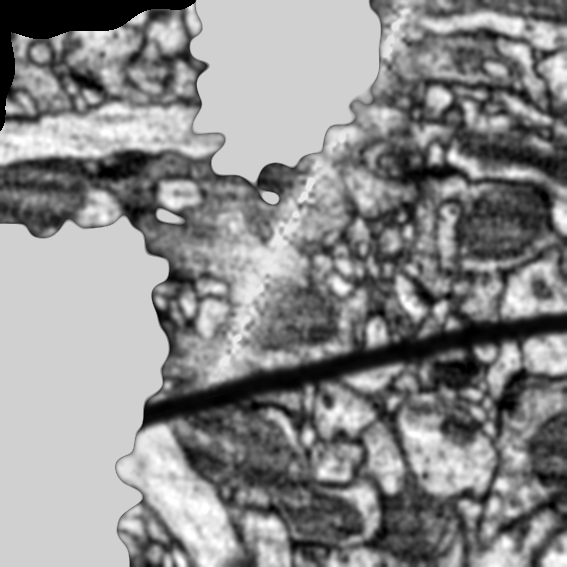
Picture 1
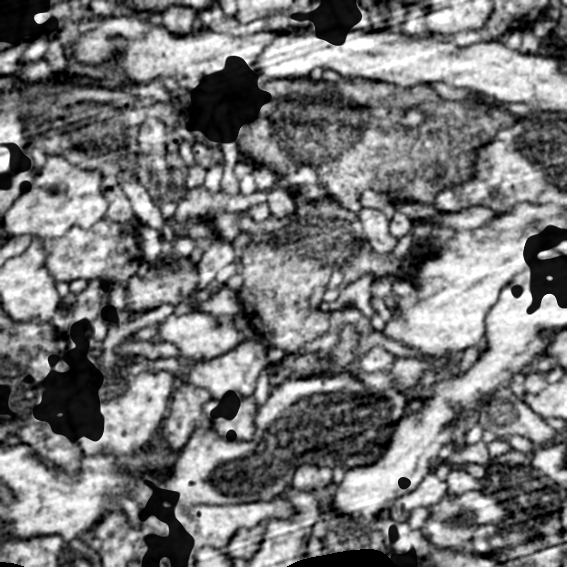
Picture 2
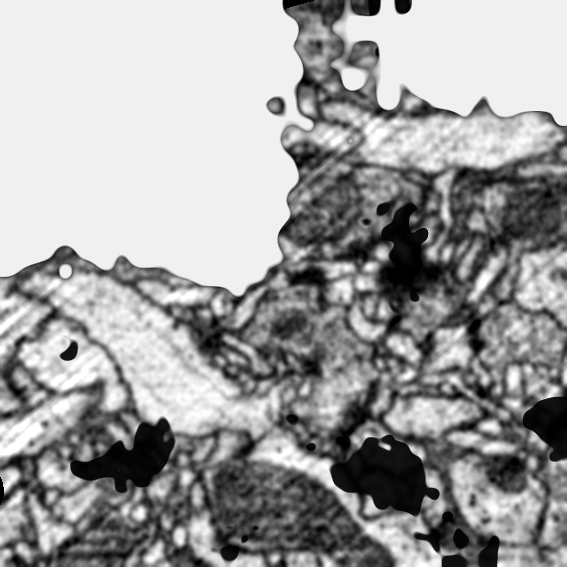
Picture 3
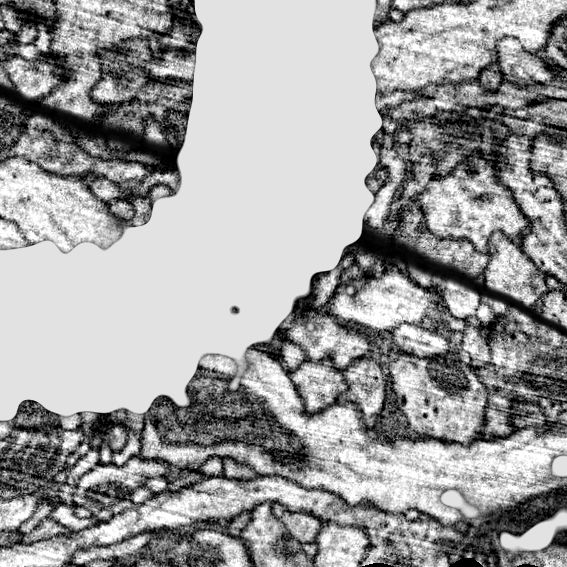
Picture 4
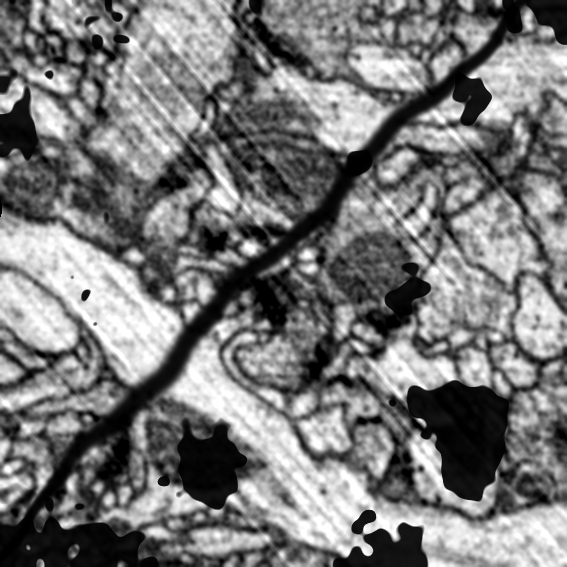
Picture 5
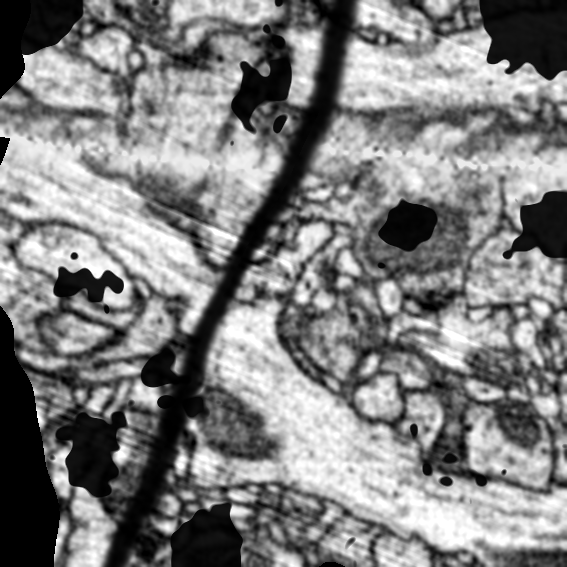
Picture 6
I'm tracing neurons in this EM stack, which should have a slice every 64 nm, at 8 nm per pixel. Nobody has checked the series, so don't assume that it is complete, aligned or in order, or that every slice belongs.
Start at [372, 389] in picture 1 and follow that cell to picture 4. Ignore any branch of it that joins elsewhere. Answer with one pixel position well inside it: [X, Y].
[383, 304]

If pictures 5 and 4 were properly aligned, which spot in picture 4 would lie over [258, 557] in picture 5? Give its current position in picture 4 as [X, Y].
[257, 510]

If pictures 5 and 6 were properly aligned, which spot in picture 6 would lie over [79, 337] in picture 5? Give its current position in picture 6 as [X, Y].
[143, 296]

